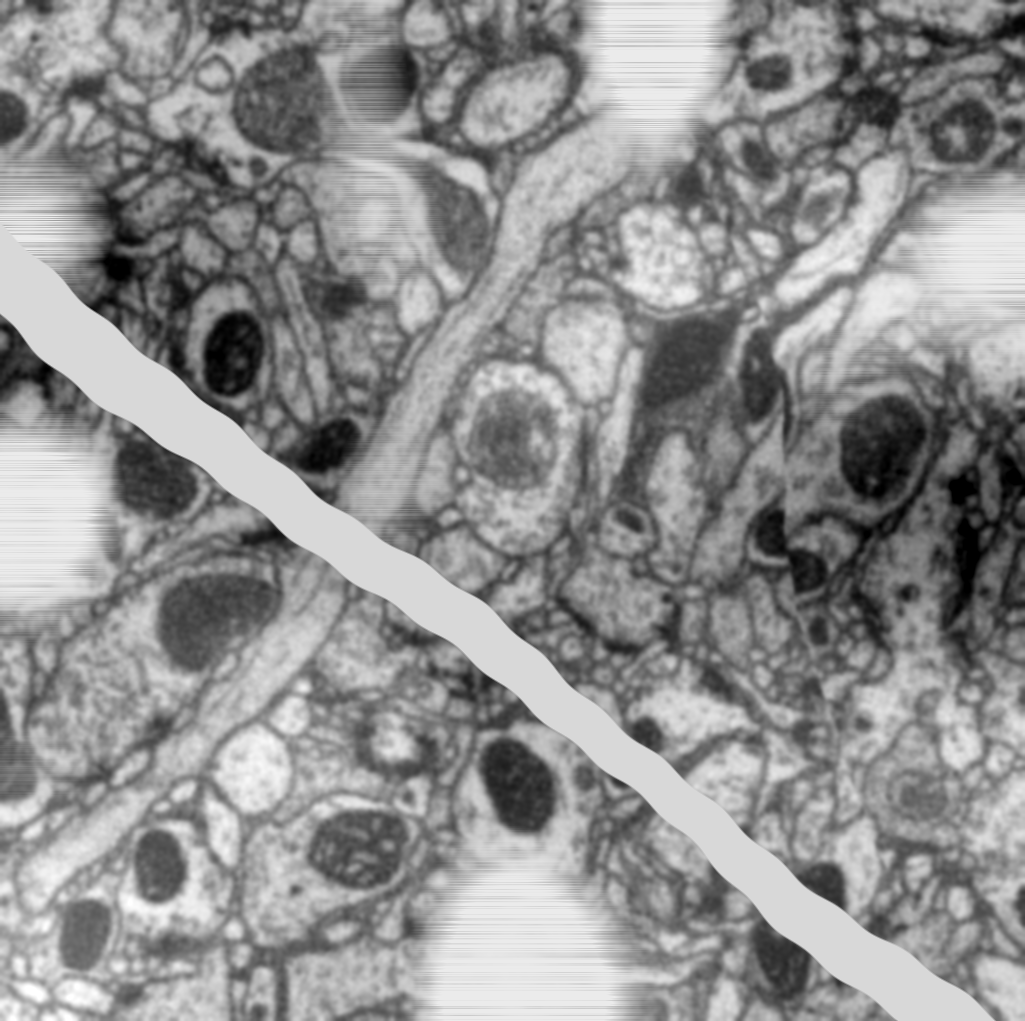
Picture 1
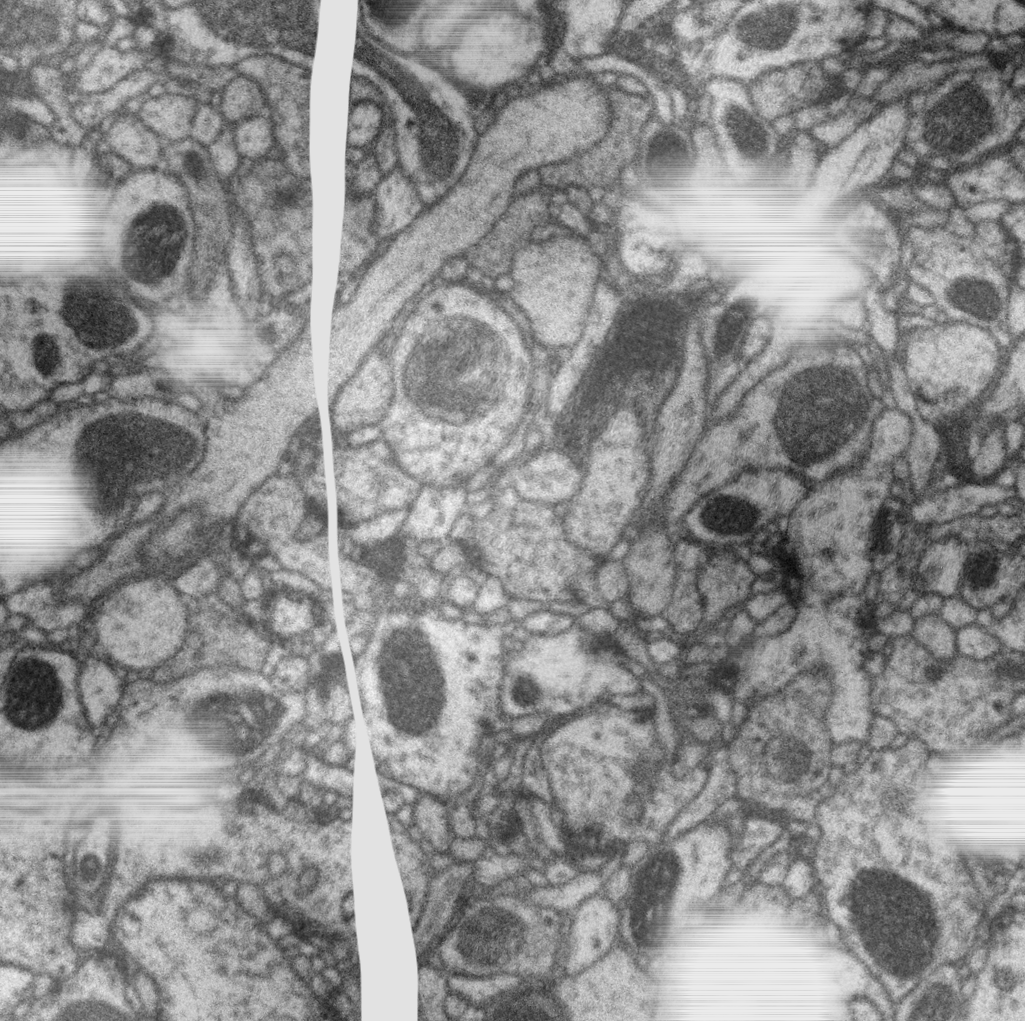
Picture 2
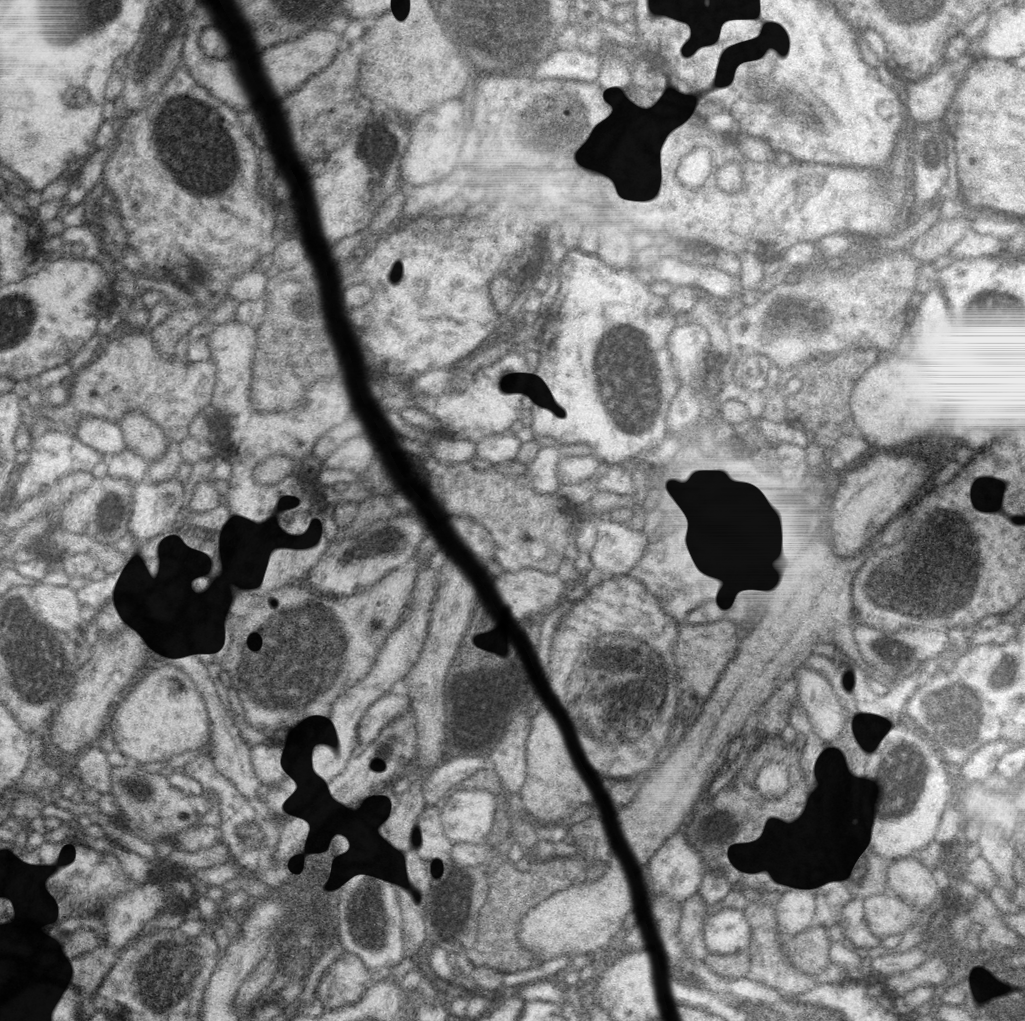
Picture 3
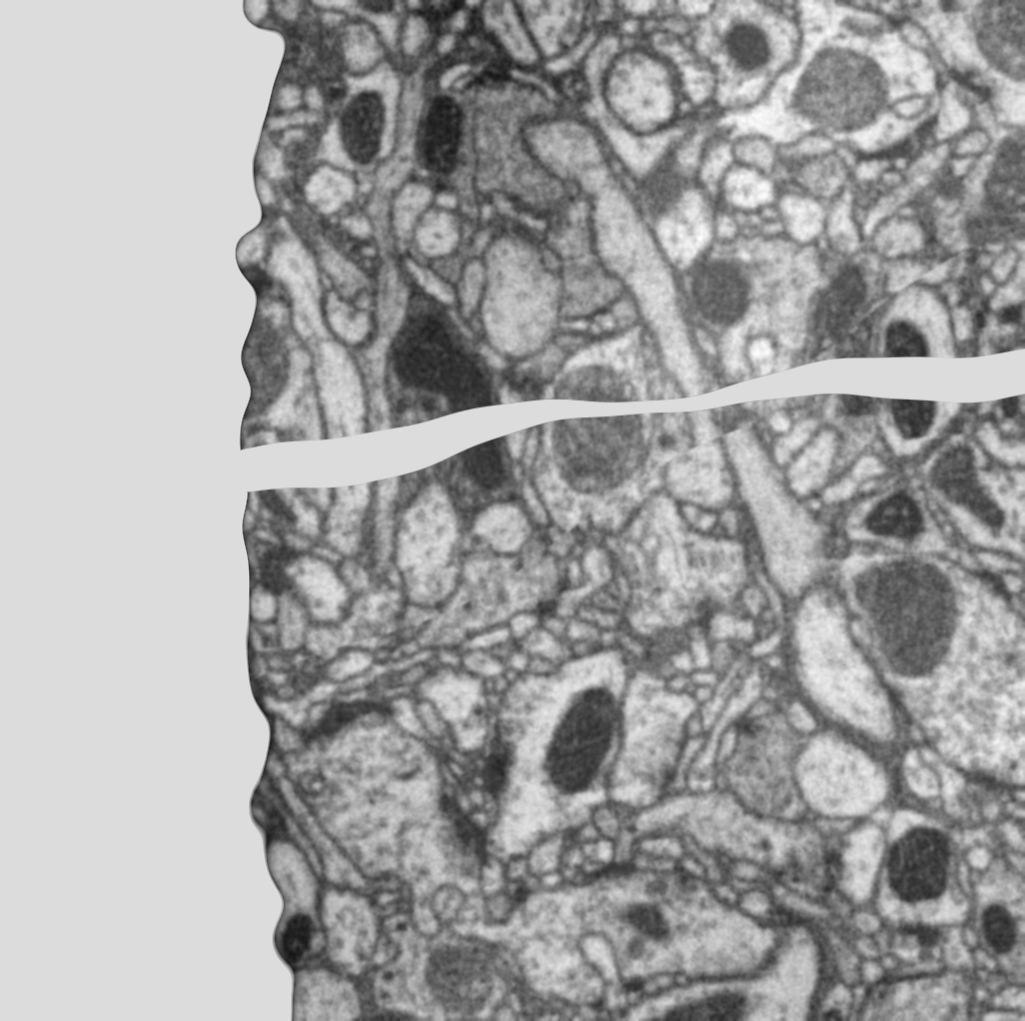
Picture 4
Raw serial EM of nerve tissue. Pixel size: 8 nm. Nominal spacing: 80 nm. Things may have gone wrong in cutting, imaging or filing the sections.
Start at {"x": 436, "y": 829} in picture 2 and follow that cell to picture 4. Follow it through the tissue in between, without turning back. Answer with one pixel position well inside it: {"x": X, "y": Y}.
{"x": 546, "y": 858}

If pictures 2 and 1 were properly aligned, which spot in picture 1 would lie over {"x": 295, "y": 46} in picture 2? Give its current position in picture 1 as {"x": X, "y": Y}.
{"x": 328, "y": 141}

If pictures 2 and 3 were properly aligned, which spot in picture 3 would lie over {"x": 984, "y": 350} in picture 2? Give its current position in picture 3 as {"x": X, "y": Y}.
{"x": 124, "y": 736}

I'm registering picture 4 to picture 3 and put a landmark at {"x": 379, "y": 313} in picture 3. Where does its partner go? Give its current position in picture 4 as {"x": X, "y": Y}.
{"x": 336, "y": 771}

